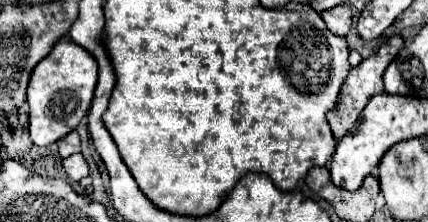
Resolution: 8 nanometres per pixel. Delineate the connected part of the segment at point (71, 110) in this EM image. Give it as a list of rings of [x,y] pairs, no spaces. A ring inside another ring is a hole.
[[[59,40],[51,54],[41,60],[29,80],[29,132],[35,146],[49,146],[67,136],[91,108],[93,90],[97,84],[97,62],[71,40]]]

